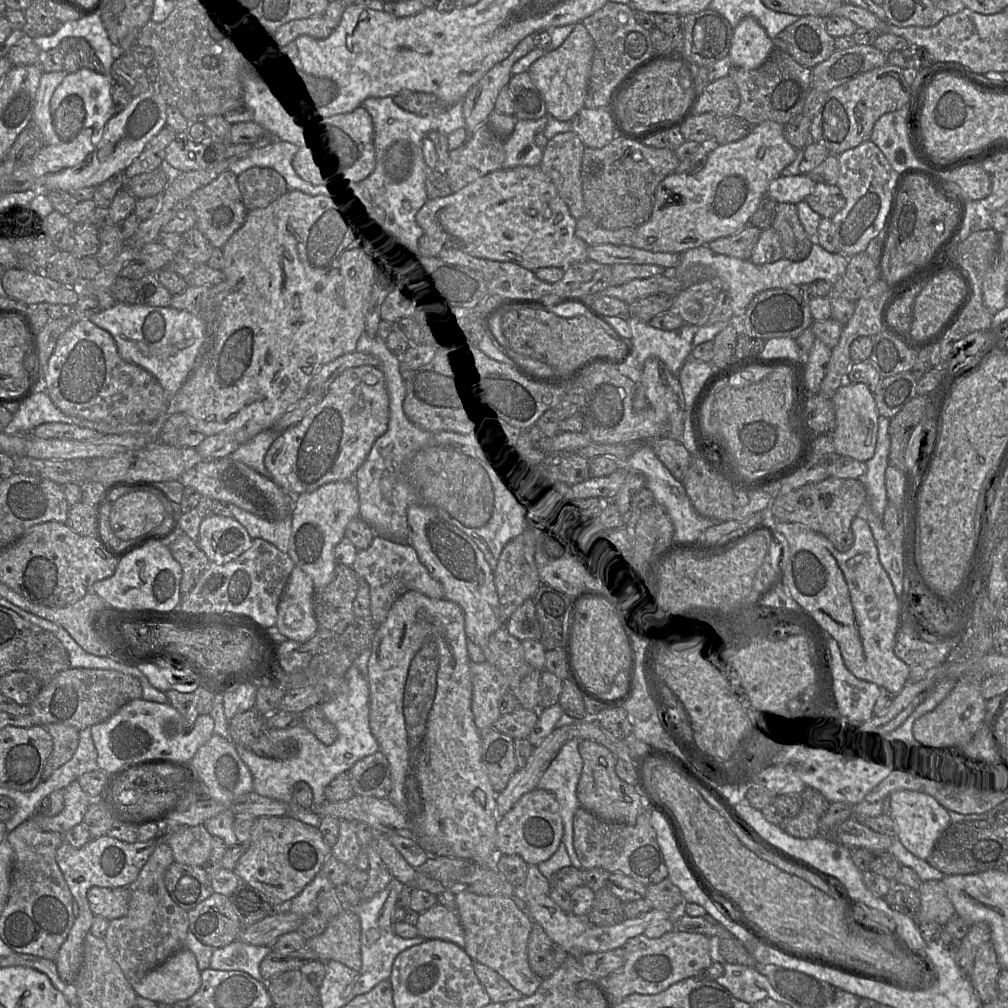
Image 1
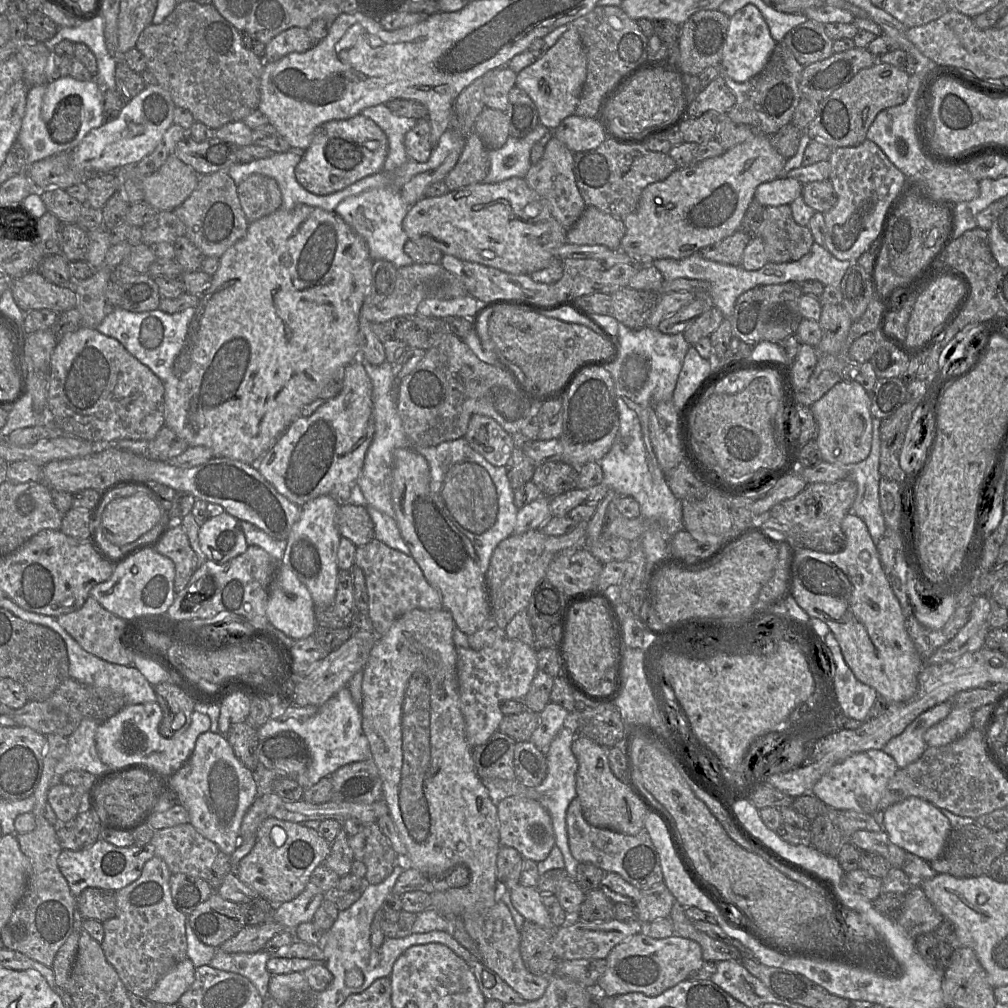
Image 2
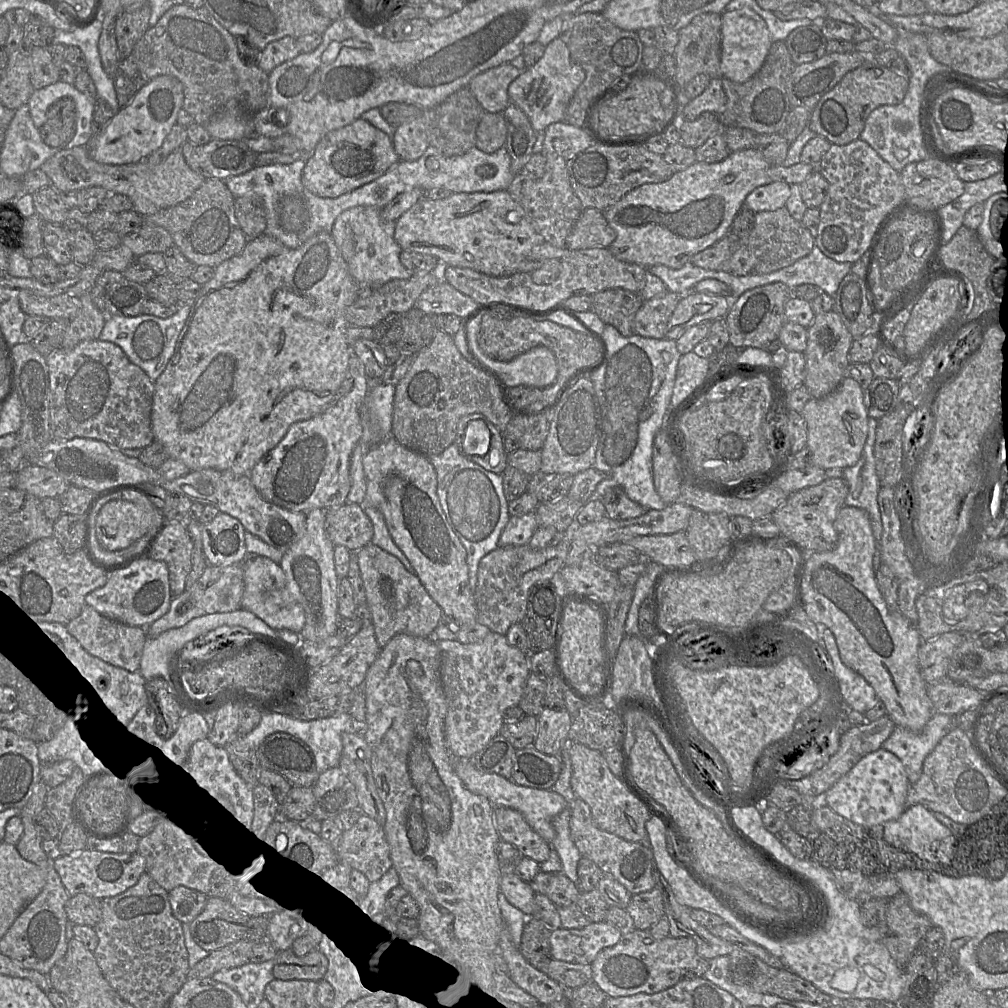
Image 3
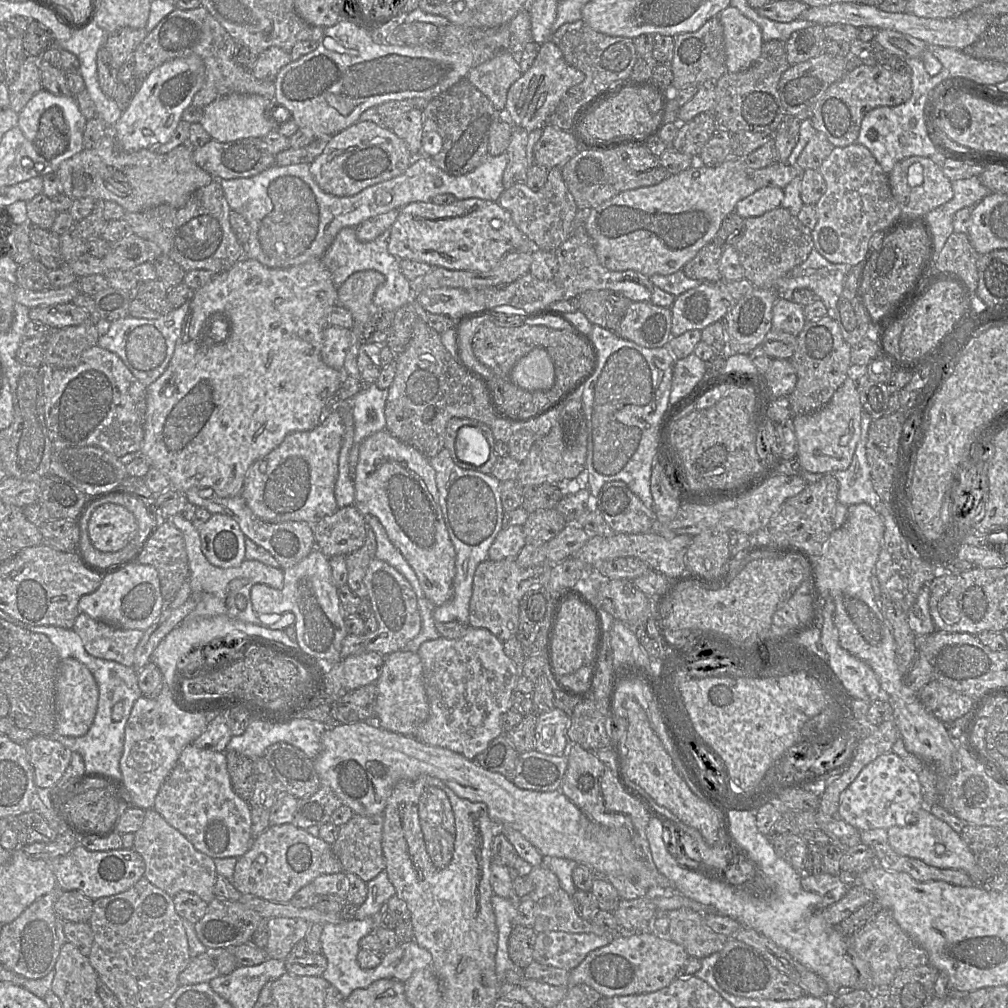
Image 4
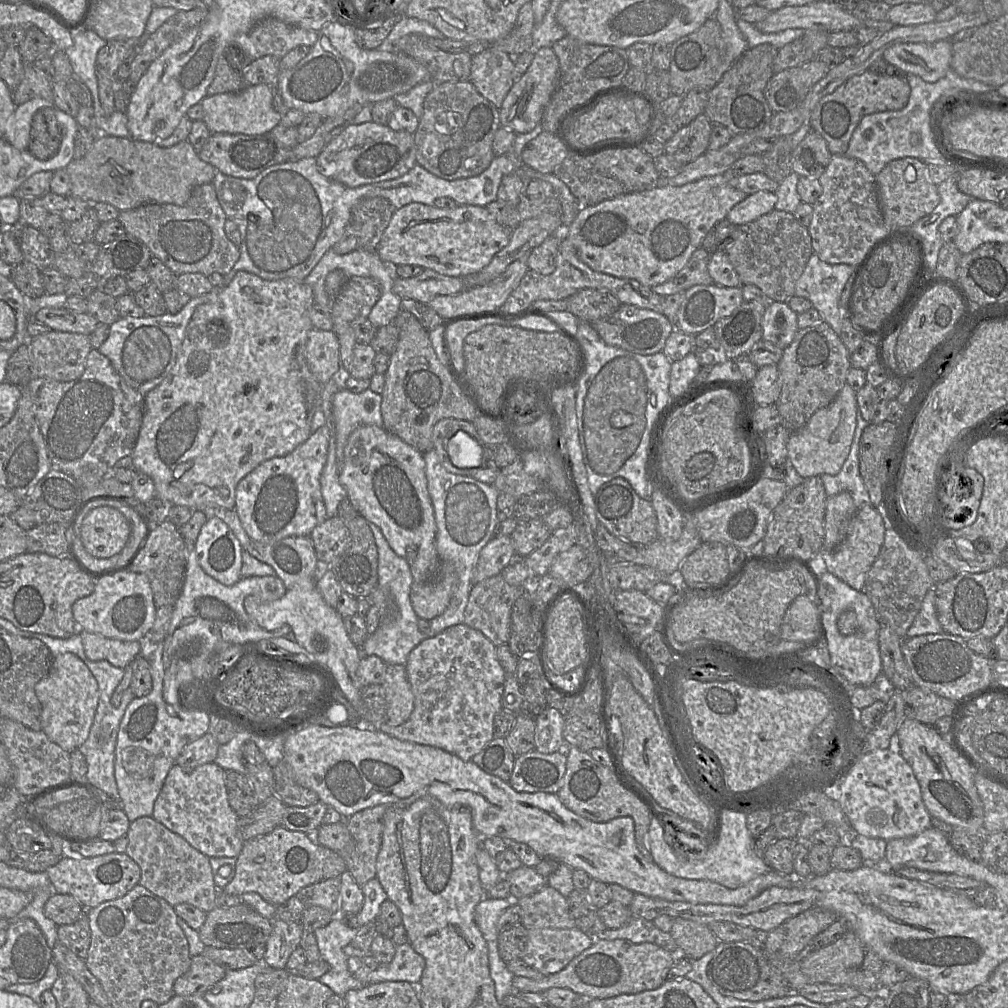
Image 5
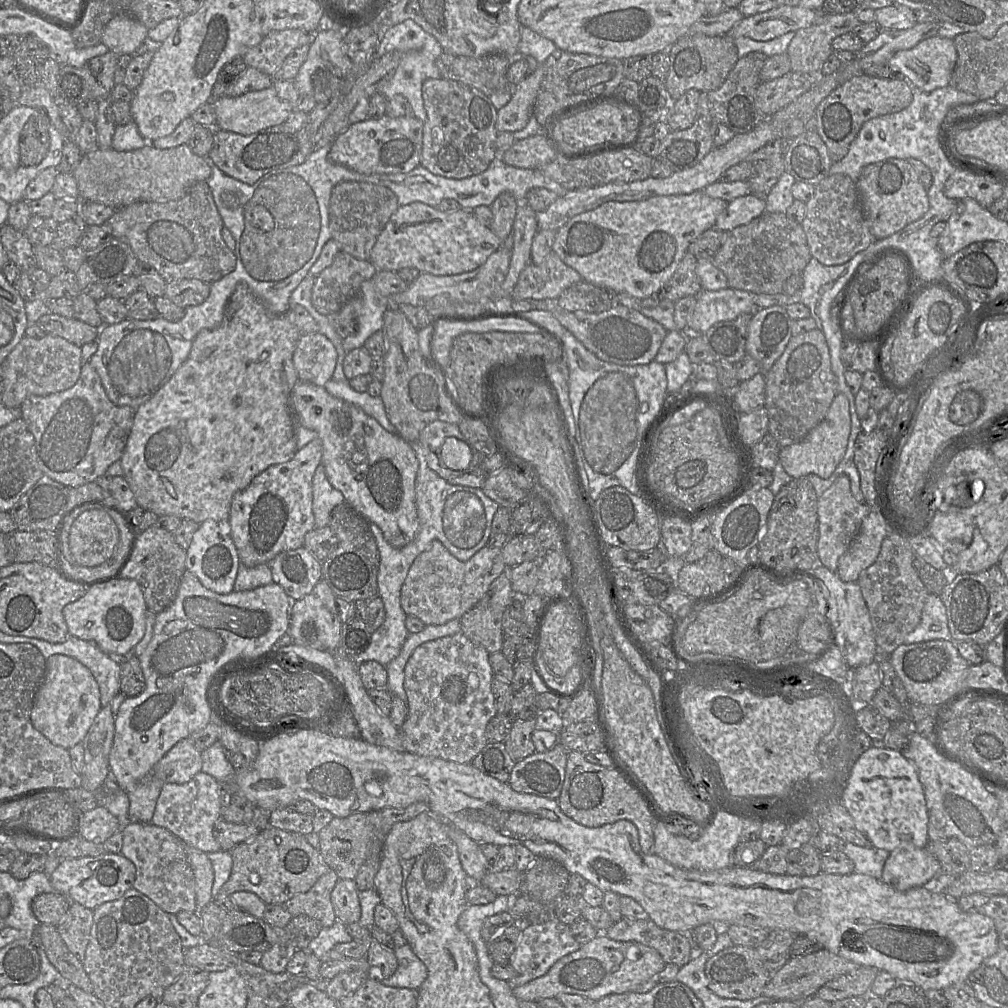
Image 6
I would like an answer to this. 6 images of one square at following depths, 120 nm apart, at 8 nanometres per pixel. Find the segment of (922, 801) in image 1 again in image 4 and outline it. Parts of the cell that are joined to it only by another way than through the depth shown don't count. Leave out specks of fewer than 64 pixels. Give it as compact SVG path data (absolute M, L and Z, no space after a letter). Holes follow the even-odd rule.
M923 807L915 813L914 824L889 828L887 842L899 855L919 859L927 865L940 869L961 870L968 874L975 885L984 885L993 877L978 866L975 854L968 848L960 834Z

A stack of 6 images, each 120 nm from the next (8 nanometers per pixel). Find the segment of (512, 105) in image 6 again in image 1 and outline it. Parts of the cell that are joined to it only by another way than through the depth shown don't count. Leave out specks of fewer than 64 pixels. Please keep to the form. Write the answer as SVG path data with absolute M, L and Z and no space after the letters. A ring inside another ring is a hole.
M578 22L560 47L546 52L530 66L528 73L545 100L547 116L570 121L584 107L593 57L594 41L582 22Z

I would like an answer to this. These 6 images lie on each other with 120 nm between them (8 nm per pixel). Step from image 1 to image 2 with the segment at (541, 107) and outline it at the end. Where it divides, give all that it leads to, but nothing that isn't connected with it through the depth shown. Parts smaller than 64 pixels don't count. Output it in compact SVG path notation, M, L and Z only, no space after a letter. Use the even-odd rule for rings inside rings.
M517 86L509 92L505 113L509 118L511 137L524 138L540 123L535 103L525 91Z

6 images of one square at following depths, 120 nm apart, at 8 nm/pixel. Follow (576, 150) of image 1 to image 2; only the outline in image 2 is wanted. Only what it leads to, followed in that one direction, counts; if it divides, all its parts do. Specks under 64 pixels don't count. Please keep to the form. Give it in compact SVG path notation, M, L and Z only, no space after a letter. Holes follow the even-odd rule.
M555 137L546 144L542 158L530 167L524 179L530 189L546 200L552 216L566 230L576 223L586 209L575 181L574 153Z

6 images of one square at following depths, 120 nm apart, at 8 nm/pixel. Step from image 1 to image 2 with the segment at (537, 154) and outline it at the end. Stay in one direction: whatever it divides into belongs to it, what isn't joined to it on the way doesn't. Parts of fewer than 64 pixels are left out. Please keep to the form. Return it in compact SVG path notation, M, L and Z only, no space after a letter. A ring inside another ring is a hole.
M539 123L526 137L509 136L501 148L489 150L490 169L483 182L492 184L512 177L524 178L532 166L530 152L533 145L549 131L549 128Z

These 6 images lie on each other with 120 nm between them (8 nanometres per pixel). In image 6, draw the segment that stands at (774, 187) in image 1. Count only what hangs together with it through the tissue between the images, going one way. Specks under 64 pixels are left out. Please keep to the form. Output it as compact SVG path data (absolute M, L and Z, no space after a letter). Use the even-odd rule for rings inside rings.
M751 193L740 196L727 202L727 207L716 219L715 228L730 232L764 214L765 206L765 198L758 198Z

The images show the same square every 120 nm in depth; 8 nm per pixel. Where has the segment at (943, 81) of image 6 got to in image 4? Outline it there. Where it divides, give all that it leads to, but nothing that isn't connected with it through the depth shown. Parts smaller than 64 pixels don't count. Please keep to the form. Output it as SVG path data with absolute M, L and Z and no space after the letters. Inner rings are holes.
M881 29L875 31L874 43L878 48L884 49L903 60L921 58L924 68L930 76L935 76L941 71L941 63L932 54L925 42L895 30Z

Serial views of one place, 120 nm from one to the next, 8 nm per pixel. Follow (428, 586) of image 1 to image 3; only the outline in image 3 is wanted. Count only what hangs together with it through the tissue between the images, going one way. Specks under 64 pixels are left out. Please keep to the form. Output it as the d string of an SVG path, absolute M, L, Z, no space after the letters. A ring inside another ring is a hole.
M373 543L358 550L357 558L379 646L383 648L400 633L432 638L433 631L444 620L444 614L418 576L409 572L396 556Z

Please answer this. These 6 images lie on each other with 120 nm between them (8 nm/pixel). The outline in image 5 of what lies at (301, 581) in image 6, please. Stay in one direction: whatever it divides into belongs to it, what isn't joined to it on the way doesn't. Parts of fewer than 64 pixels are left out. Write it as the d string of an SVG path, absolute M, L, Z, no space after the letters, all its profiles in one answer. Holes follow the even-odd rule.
M206 508L204 512L207 515L207 519L209 516L216 516L223 520L237 537L242 548L258 560L269 564L275 570L277 576L283 581L287 589L293 587L303 579L317 580L319 560L317 559L315 548L310 536L286 537L274 543L260 543L252 540L248 536L241 524L235 508Z

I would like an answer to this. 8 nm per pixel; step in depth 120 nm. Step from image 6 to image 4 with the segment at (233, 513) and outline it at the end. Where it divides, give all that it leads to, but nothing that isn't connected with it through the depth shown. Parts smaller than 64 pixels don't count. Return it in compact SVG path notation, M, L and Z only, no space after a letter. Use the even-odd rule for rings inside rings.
M333 409L316 428L289 433L278 447L255 461L248 470L241 491L241 496L251 511L259 519L269 523L305 521L311 525L333 514L338 509L334 491L339 473L339 454L344 433L345 426L341 414Z

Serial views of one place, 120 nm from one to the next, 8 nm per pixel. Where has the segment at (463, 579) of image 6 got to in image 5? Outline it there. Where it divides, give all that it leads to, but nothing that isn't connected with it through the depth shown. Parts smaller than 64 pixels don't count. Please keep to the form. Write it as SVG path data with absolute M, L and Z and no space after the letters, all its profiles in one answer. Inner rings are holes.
M494 536L491 538L480 551L473 583L500 574L513 559L515 553L511 536ZM441 561L434 577L425 582L413 582L411 605L419 618L432 620L442 614L458 584L458 574L449 561Z

